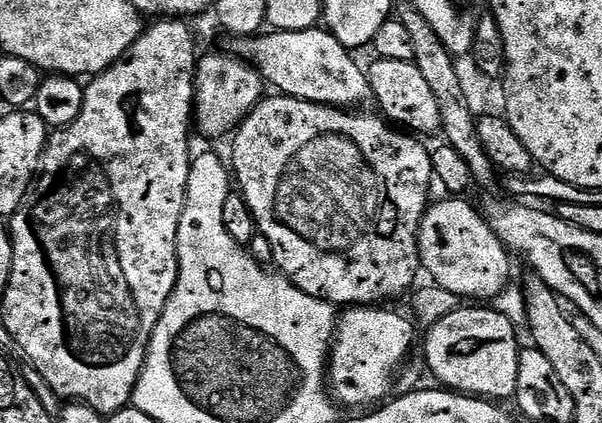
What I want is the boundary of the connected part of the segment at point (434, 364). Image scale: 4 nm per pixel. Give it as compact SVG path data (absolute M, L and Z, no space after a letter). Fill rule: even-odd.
M468 304L461 309L441 313L437 317L440 319L428 330L424 358L441 387L485 400L515 399L522 349L521 343L516 343L518 328L497 310L483 310L480 306L483 305Z

